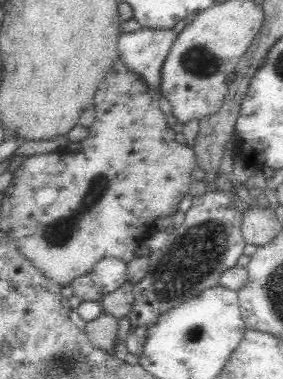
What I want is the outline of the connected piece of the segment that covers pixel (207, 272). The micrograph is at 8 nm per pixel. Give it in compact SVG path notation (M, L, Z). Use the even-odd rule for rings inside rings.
M223 190L194 196L193 206L183 215L183 220L175 224L174 231L167 235L166 245L149 253L150 269L146 277L134 284L135 300L128 315L130 329L125 344L130 353L142 353L146 329L160 313L217 286L222 273L236 266L247 244L240 229L243 213L235 209L230 197L230 192Z

